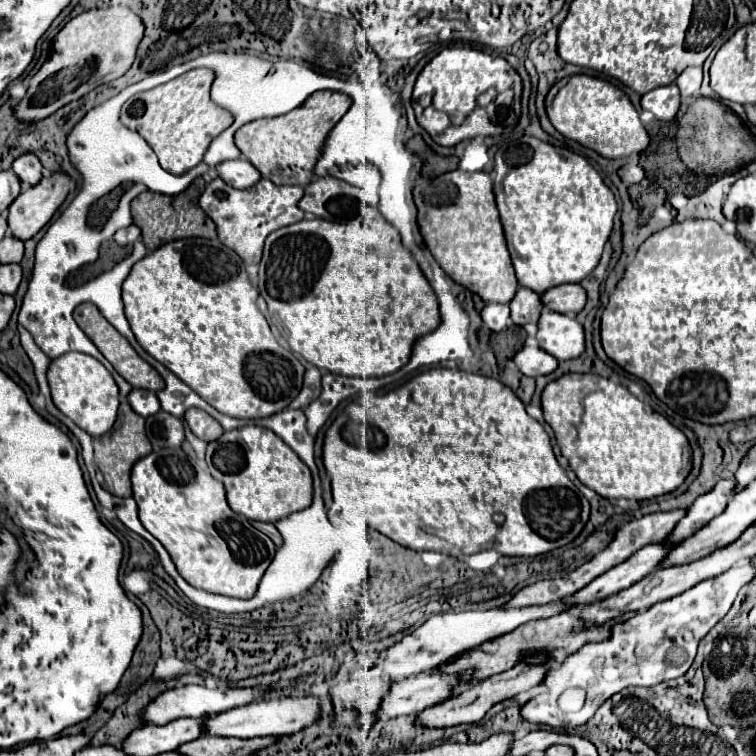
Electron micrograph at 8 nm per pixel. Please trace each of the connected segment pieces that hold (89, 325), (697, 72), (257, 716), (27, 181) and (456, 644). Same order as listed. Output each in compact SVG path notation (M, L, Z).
M79 304L73 312L73 318L75 322L79 324L79 328L89 336L89 340L99 348L99 352L113 364L113 368L133 386L133 388L145 388L145 390L151 390L151 392L159 392L165 388L165 382L163 378L157 374L157 370L153 370L151 364L147 364L135 350L133 346L127 342L125 336L121 336L105 318L103 314L99 312L99 308L95 304Z
M693 66L693 68L685 68L679 78L675 80L675 84L679 86L681 90L681 98L687 98L687 96L693 96L699 92L699 86L701 86L701 80L703 80L703 68L701 66Z
M285 696L281 698L273 698L273 700L281 700L281 702L271 702L271 710L269 710L269 702L261 702L261 704L247 704L241 708L233 708L227 712L217 714L217 718L211 718L207 722L207 732L209 736L233 736L233 738L253 738L253 736L277 736L277 734L293 734L297 730L301 730L301 720L305 720L303 726L309 726L317 720L317 696L311 696L307 700L307 708L305 708L305 716L301 716L301 698L289 698L287 700L287 718L285 718Z
M21 154L21 158L17 158L13 162L13 170L21 178L25 188L37 184L41 180L41 174L43 174L41 160L35 154Z
M553 602L547 606L527 606L527 608L511 608L511 610L463 610L463 612L445 612L445 614L435 614L429 620L425 620L419 628L413 632L405 634L395 646L383 650L379 654L379 668L383 676L393 678L393 680L403 680L407 676L417 676L429 666L439 666L445 662L445 658L451 658L453 654L459 654L461 650L473 648L489 638L501 636L511 632L513 628L529 622L529 620L539 620L539 618L549 618L555 614L561 614L567 606L561 602Z

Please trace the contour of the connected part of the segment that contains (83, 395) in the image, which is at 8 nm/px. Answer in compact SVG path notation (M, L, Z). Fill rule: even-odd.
M81 352L63 354L51 362L47 380L51 386L51 396L55 406L65 416L69 416L79 428L83 428L93 438L103 436L105 432L111 430L119 410L119 388L111 372L99 360Z

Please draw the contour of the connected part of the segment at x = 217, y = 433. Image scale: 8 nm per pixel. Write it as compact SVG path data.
M189 408L185 412L185 420L187 420L187 426L195 432L195 436L203 438L205 442L213 442L217 438L221 438L223 430L221 430L221 424L211 418L209 414L205 414L201 408Z

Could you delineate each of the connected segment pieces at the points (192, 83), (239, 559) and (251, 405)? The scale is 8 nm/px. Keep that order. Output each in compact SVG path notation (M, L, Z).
M195 68L149 92L131 96L121 108L121 122L145 138L157 154L159 164L171 174L183 174L197 166L203 160L211 140L233 122L231 112L217 106L209 98L211 82L213 70Z
M161 448L133 466L131 482L133 498L139 506L139 520L167 548L179 574L191 586L233 598L251 598L257 592L259 580L275 556L275 544L269 536L253 528L245 516L239 516L229 508L225 488L219 480L201 466L191 464L181 448Z
M177 239L149 252L123 282L123 304L141 348L227 416L245 420L273 416L285 410L303 386L303 364L277 342L257 308L257 290L247 280L243 260L219 240Z

